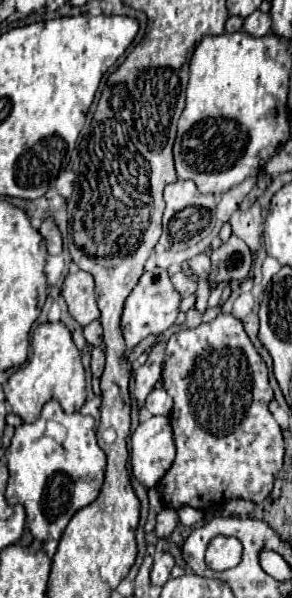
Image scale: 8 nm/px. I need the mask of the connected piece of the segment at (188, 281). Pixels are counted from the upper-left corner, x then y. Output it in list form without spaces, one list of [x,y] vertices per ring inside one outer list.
[[[179,269],[175,275],[173,275],[173,281],[175,281],[175,289],[179,289],[179,293],[183,297],[189,297],[189,295],[195,295],[197,293],[197,281],[187,277],[183,269]]]

